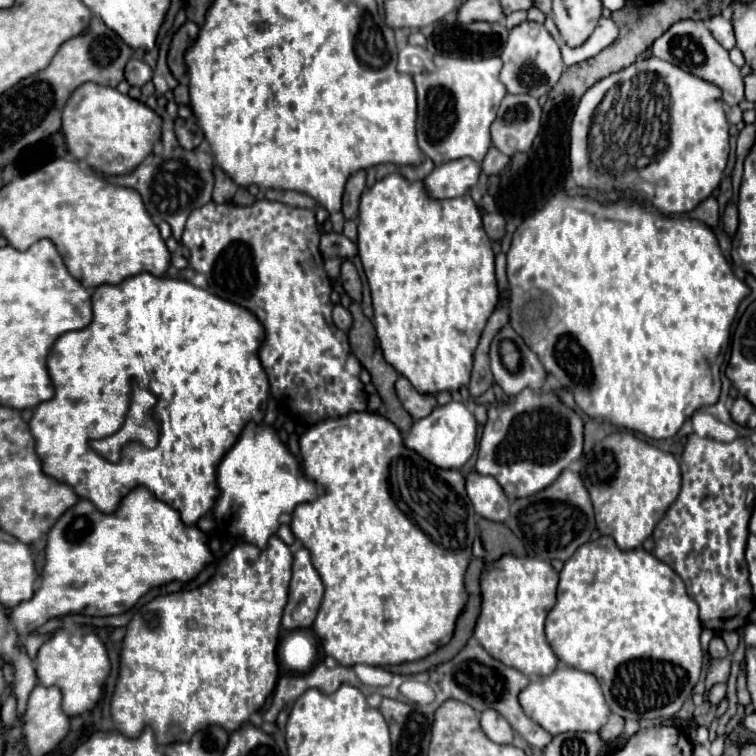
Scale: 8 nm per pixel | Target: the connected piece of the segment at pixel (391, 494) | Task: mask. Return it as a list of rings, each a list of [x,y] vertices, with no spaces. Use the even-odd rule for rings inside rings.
[[[350,412],[348,416],[336,418],[336,420],[324,420],[312,426],[302,438],[300,438],[300,454],[302,454],[302,470],[306,478],[314,480],[320,488],[320,494],[312,502],[304,502],[296,506],[292,514],[292,532],[294,536],[304,544],[304,548],[310,550],[312,564],[320,572],[322,582],[326,586],[322,606],[318,610],[314,632],[322,642],[322,650],[326,656],[336,658],[342,666],[356,666],[356,664],[368,664],[368,666],[396,666],[402,662],[414,662],[422,660],[428,654],[436,652],[438,646],[444,646],[454,636],[454,626],[458,616],[464,612],[468,602],[468,592],[464,586],[464,574],[472,558],[472,542],[476,534],[476,512],[472,510],[472,502],[468,502],[468,496],[464,494],[466,476],[458,470],[440,470],[426,462],[416,452],[408,450],[402,442],[400,430],[378,414],[368,412]],[[388,600],[396,600],[396,612],[388,612]]]

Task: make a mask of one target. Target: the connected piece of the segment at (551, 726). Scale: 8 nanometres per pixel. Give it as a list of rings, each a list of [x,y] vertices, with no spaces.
[[[566,666],[556,668],[550,676],[532,680],[528,688],[520,692],[520,704],[524,712],[552,736],[562,732],[600,732],[610,716],[598,678],[594,674]]]

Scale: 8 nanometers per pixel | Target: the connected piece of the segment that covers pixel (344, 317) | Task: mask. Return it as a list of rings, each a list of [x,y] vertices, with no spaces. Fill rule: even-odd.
[[[340,304],[334,306],[334,324],[336,324],[340,330],[344,330],[344,332],[348,332],[348,328],[350,328],[350,324],[352,324],[350,312],[348,312],[344,306],[340,306]]]

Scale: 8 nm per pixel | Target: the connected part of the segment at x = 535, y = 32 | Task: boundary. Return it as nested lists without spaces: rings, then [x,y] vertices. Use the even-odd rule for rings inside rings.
[[[524,22],[524,24],[516,26],[514,30],[510,30],[510,36],[504,44],[500,58],[504,62],[500,80],[510,94],[532,94],[532,96],[540,98],[550,92],[550,88],[558,82],[558,78],[564,70],[558,44],[546,32],[546,28],[538,22]],[[526,70],[530,70],[530,72],[526,72]]]

